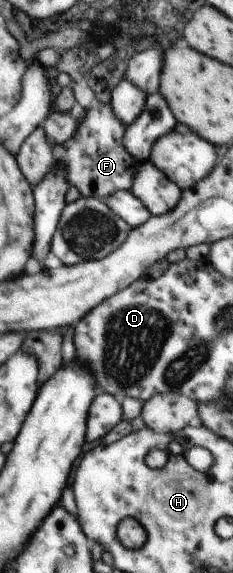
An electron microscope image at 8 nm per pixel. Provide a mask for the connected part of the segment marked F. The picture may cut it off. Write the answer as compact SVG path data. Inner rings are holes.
M110 107L102 110L89 108L77 132L62 145L50 145L43 126L38 126L24 140L18 150L16 161L24 177L36 185L54 168L62 168L70 186L76 186L80 195L104 200L115 191L129 190L141 163L124 147L123 137L127 128L116 119Z

